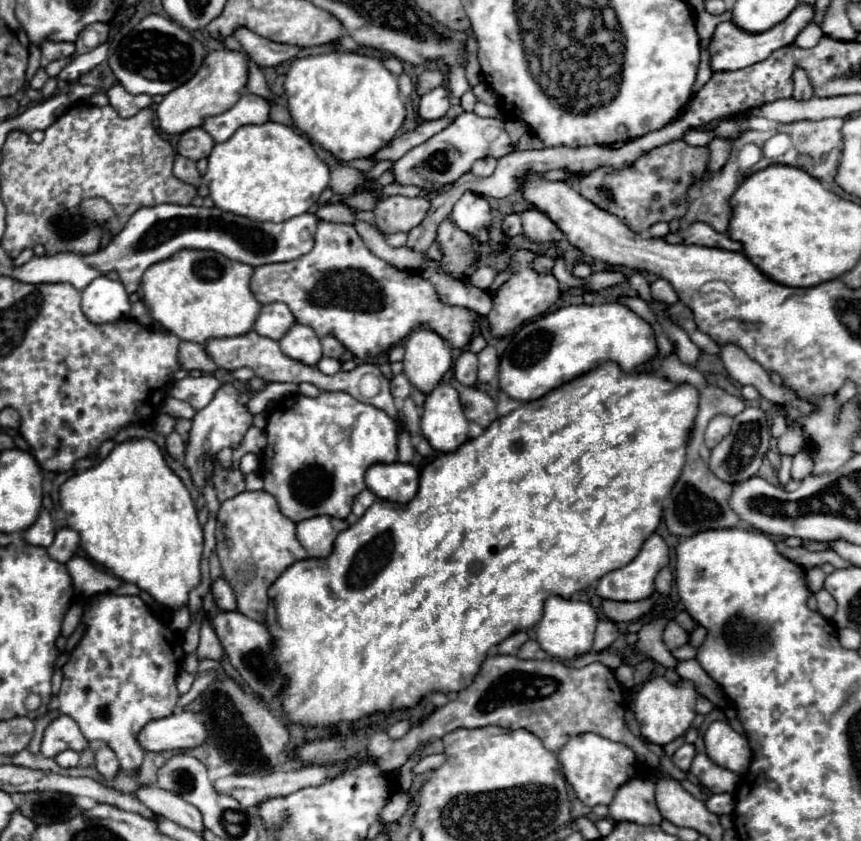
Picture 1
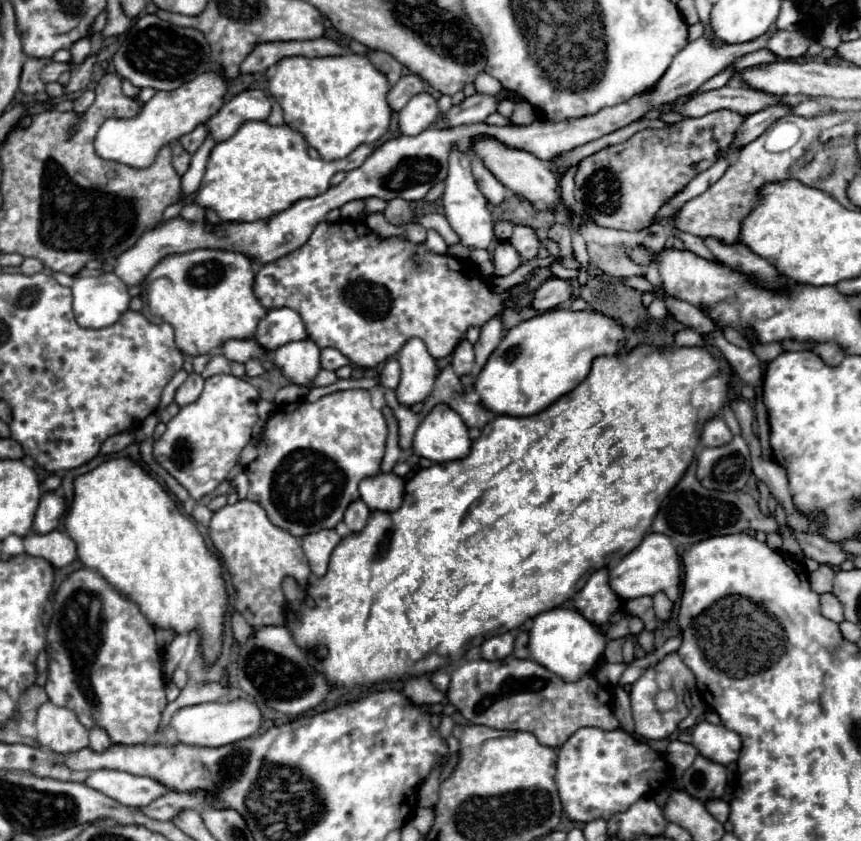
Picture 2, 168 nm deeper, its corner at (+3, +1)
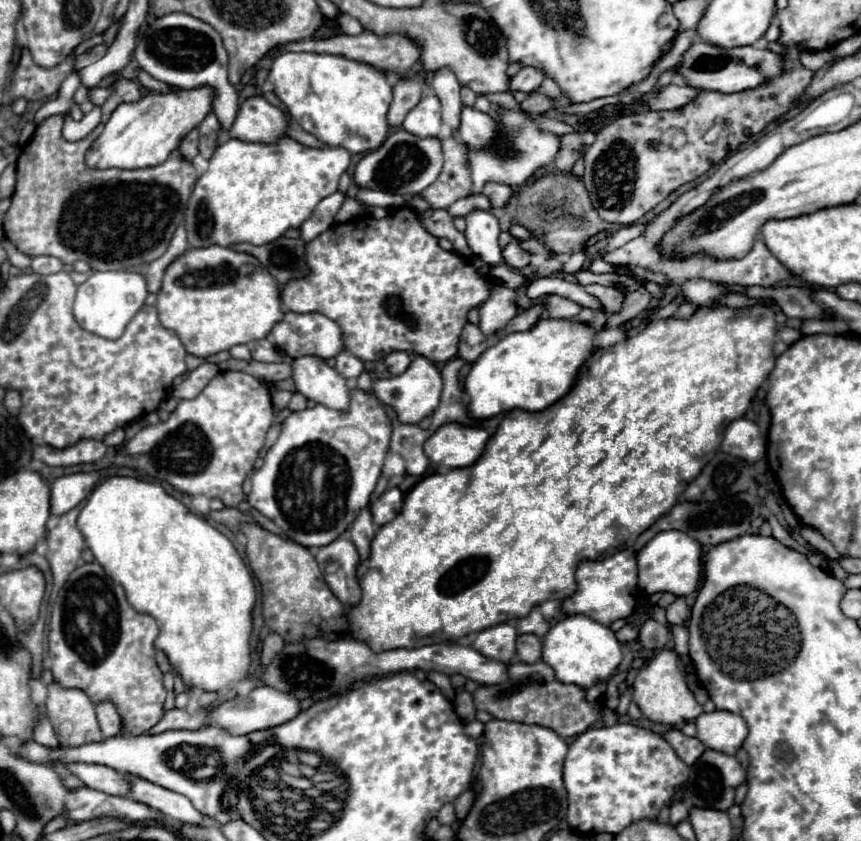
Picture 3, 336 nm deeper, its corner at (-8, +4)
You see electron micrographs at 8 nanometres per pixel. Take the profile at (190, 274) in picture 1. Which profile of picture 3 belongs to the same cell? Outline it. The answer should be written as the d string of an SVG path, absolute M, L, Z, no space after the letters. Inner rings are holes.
M210 245L188 249L166 269L156 309L160 323L176 331L190 355L208 357L240 343L264 339L284 315L278 291L280 283L254 255Z

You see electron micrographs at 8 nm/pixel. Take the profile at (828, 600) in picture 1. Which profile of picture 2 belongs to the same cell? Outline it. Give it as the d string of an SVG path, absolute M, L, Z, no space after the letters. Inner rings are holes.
M821 594L821 614L833 622L843 622L843 606L833 594Z

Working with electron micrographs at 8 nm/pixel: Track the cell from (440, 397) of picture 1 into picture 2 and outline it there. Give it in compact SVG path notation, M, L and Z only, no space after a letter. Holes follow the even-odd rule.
M435 406L419 424L413 440L413 454L431 462L465 458L471 450L469 428L449 406Z

